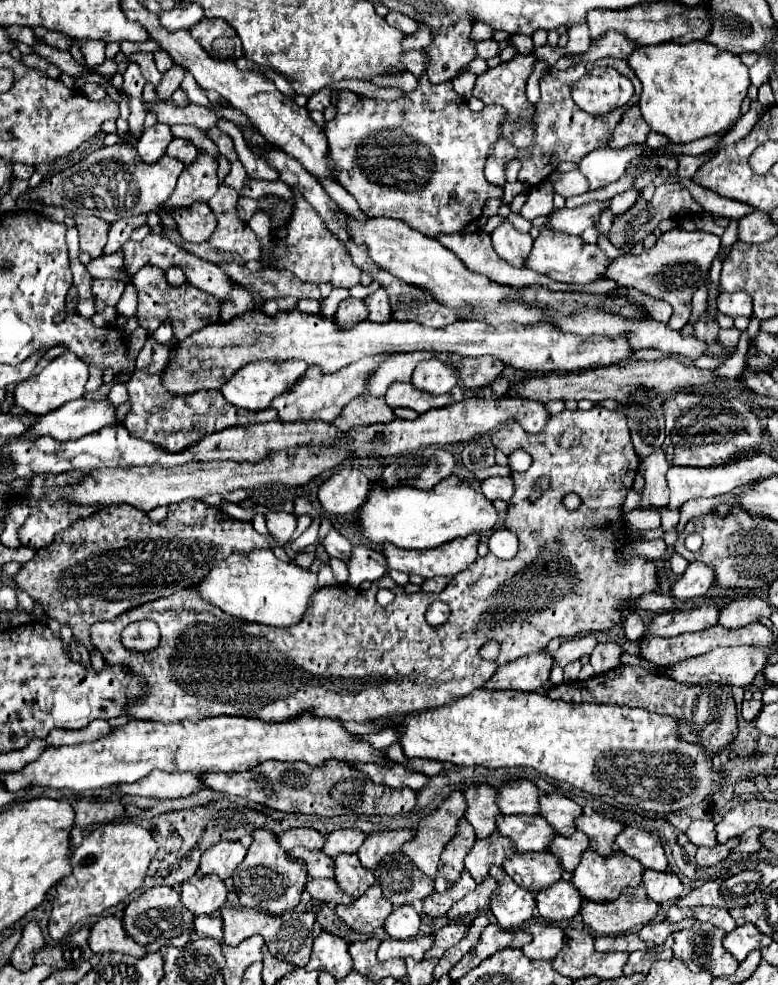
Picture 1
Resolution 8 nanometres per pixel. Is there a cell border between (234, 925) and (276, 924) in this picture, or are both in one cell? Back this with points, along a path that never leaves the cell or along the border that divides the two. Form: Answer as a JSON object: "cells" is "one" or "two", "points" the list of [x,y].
{"cells":"one","points":[[258,921]]}

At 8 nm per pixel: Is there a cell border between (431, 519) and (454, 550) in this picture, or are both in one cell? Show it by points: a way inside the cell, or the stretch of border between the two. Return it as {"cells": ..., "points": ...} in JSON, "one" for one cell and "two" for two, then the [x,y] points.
{"cells":"two","points":[[380,548],[384,544],[393,544],[396,548],[422,551],[439,548],[449,541],[465,538],[475,533],[482,536]]}

